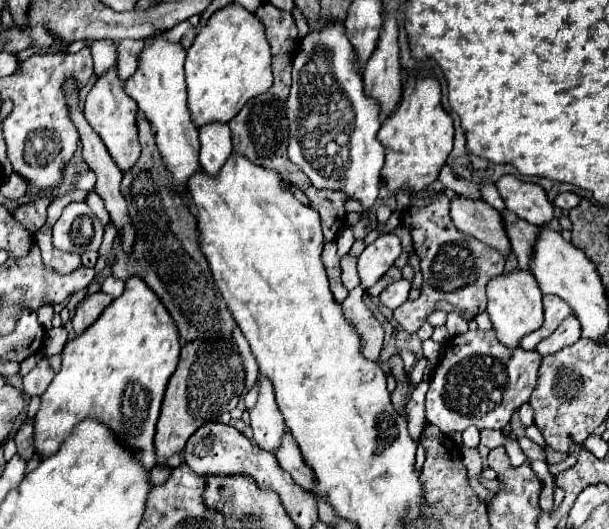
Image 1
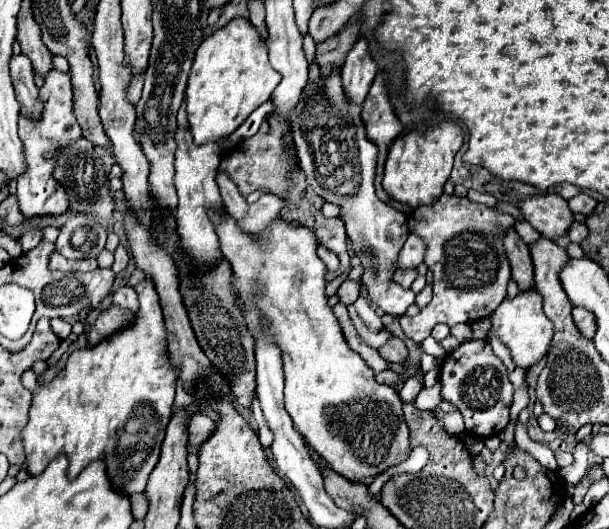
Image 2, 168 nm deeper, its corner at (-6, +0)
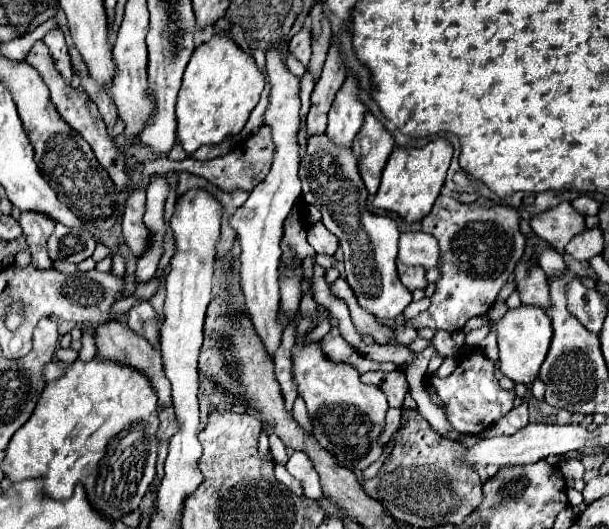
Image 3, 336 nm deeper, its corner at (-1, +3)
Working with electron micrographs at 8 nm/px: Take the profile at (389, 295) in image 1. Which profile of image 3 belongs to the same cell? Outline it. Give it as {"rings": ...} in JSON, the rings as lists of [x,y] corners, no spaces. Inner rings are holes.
{"rings":[[[326,133],[310,135],[306,153],[300,161],[302,199],[322,211],[322,223],[334,233],[344,249],[346,281],[358,297],[358,303],[374,313],[378,319],[396,319],[412,301],[412,293],[400,283],[396,275],[398,253],[398,225],[390,215],[374,215],[366,207],[368,191],[360,177],[358,155],[350,147],[340,147],[330,141]]]}

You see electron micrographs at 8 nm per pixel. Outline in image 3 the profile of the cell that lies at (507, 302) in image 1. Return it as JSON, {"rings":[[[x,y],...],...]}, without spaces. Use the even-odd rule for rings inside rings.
{"rings":[[[520,305],[516,309],[508,309],[508,313],[500,321],[490,323],[490,331],[498,337],[498,349],[500,349],[500,371],[516,381],[516,383],[532,383],[538,377],[542,359],[546,357],[546,351],[550,347],[550,319],[540,307]]]}

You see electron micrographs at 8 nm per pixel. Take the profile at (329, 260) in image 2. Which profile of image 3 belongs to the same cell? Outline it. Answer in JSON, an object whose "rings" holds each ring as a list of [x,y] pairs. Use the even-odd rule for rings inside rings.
{"rings":[[[316,223],[308,229],[308,243],[314,247],[316,255],[320,255],[320,253],[334,255],[336,247],[338,247],[338,239],[322,223]]]}

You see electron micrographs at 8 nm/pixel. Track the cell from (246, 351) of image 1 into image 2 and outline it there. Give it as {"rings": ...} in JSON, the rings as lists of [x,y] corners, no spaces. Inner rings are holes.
{"rings":[[[255,398],[255,400],[253,400],[252,402],[251,411],[253,413],[254,419],[256,420],[259,426],[259,432],[258,432],[259,441],[264,448],[268,448],[273,441],[273,434],[269,430],[268,425],[263,417],[263,412],[261,410],[257,398]]]}

